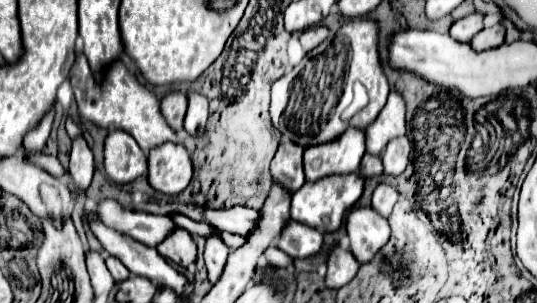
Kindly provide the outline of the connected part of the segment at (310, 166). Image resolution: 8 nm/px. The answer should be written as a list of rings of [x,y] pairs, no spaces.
[[[350,126],[350,130],[338,136],[338,140],[322,146],[308,146],[304,150],[306,180],[314,182],[330,174],[356,172],[364,154],[366,154],[366,134],[364,130]]]

